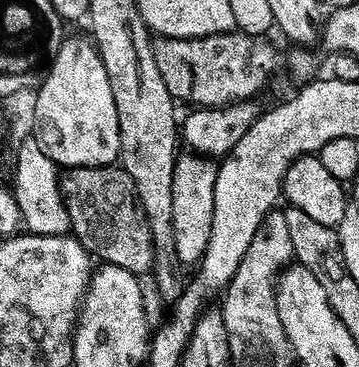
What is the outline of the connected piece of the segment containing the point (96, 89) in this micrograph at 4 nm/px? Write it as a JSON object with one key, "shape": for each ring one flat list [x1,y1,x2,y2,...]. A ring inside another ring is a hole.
{"shape":[[67,36,53,54,54,62,50,65,50,70,45,70,41,85,37,86,36,94,38,98,34,101,34,113,38,116,38,131,36,138,42,147,43,152,54,161,58,167,71,167,81,165,111,165,119,160,120,151,120,123,116,119,116,99,112,99,112,87,108,83,108,71,104,71,104,63,100,59,98,50,94,48,89,40,81,41,78,37]]}

